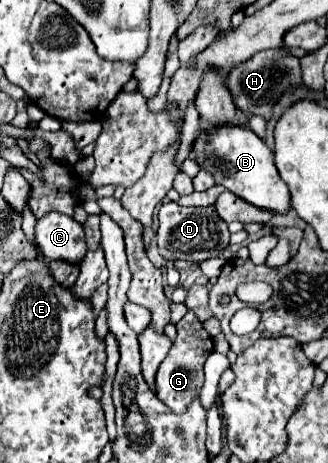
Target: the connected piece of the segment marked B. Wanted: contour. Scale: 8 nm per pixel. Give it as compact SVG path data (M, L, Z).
M225 123L213 129L199 127L199 135L193 141L193 153L197 165L207 171L217 185L233 191L247 203L263 209L271 209L275 213L285 213L289 209L289 189L287 183L279 179L273 163L273 151L257 137L249 125L233 125Z

